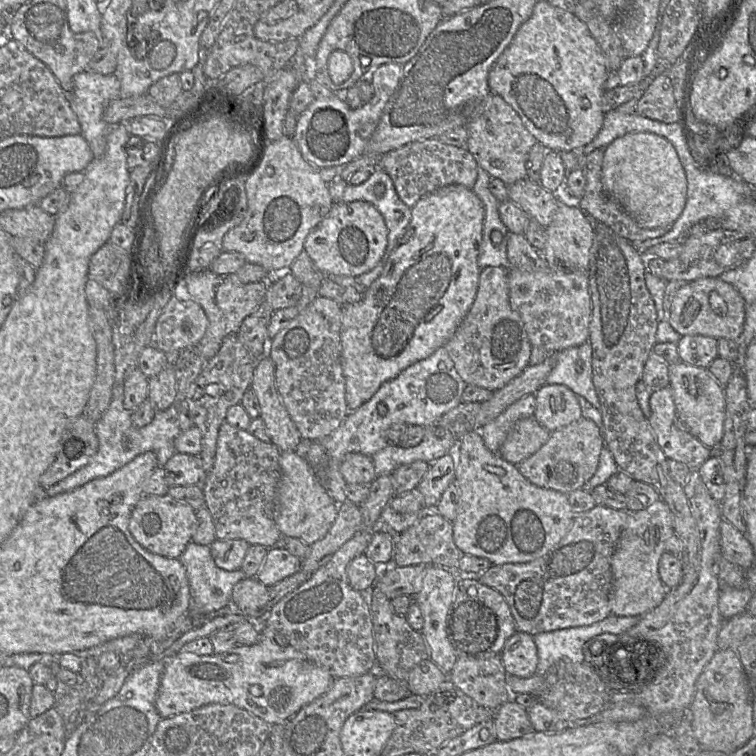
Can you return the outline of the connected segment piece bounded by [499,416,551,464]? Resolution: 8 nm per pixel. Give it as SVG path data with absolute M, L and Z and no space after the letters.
M534 416L519 419L509 431L499 454L518 464L522 458L539 449L550 434Z

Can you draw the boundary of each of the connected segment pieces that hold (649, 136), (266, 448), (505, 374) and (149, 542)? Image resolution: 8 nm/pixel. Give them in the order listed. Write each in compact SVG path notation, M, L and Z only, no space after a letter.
M632 132L604 149L602 183L606 193L642 227L672 225L685 208L688 182L673 144L652 132Z
M227 421L222 423L214 464L202 482L216 539L244 539L250 545L263 545L270 549L283 537L274 515L281 479L280 454L281 451L271 441L263 442L248 430L234 427Z
M487 266L480 270L473 304L445 347L466 384L491 391L502 388L530 365L533 346L520 315L510 305L507 268Z
M143 495L131 513L129 529L137 542L150 552L168 558L180 558L192 540L196 512L188 503L170 495Z

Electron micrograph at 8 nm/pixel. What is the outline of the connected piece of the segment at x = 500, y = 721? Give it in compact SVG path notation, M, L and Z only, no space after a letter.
M512 699L503 703L493 717L496 739L505 741L524 736L534 731L527 709Z

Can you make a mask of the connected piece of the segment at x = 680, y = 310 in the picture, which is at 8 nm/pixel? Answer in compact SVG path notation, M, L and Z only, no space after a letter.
M719 277L685 282L677 291L667 319L683 335L703 335L739 341L745 322L745 301L739 291Z

